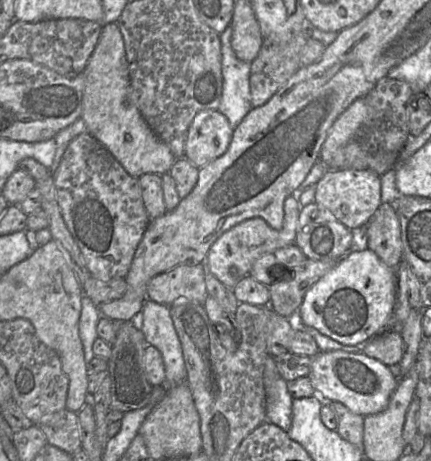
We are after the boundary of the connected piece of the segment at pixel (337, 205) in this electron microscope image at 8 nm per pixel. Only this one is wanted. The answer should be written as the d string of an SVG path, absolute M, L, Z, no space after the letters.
M327 170L315 185L315 203L330 211L337 221L355 231L356 235L360 235L358 232L364 230L382 204L380 176L369 170Z

